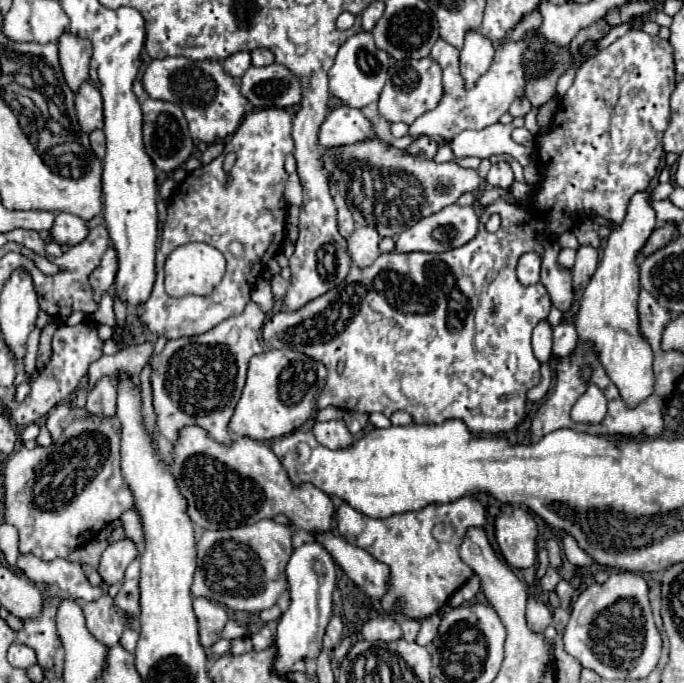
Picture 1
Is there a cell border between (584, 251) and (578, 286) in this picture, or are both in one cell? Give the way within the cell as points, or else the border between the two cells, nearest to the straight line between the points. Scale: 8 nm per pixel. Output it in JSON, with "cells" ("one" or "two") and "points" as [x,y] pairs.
{"cells":"one","points":[[580,269]]}

